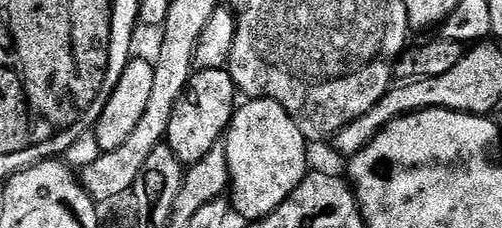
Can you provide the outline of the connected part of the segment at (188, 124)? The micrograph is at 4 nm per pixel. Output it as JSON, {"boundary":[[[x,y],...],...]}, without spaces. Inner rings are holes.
{"boundary":[[[229,69],[201,70],[190,75],[180,100],[176,100],[164,139],[165,145],[172,148],[183,164],[201,160],[212,149],[212,144],[223,141],[236,109],[236,87]]]}

